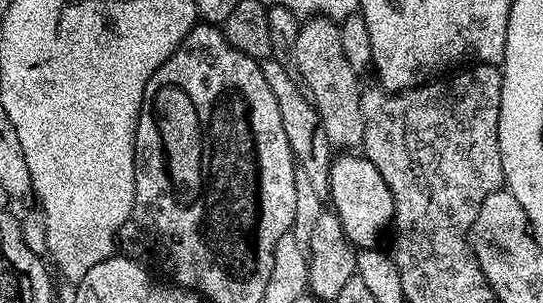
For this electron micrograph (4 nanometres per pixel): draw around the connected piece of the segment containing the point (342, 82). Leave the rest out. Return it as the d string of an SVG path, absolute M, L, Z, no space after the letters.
M327 16L305 19L300 25L300 33L294 42L291 59L296 60L295 75L302 81L313 106L318 110L322 130L326 130L329 144L336 150L359 149L364 143L364 119L362 118L362 98L360 97L362 83L360 84L361 77L354 70L354 66L350 66L346 53L342 51L342 34L339 23L328 19Z

